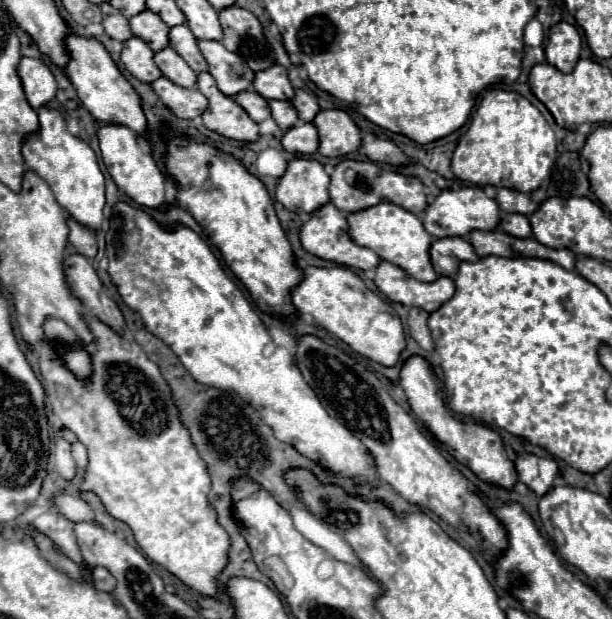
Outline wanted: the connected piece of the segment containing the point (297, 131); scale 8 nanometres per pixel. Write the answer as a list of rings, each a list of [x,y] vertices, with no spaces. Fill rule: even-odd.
[[[302,122],[292,126],[282,136],[282,146],[290,154],[314,154],[318,148],[318,134],[310,122]]]

